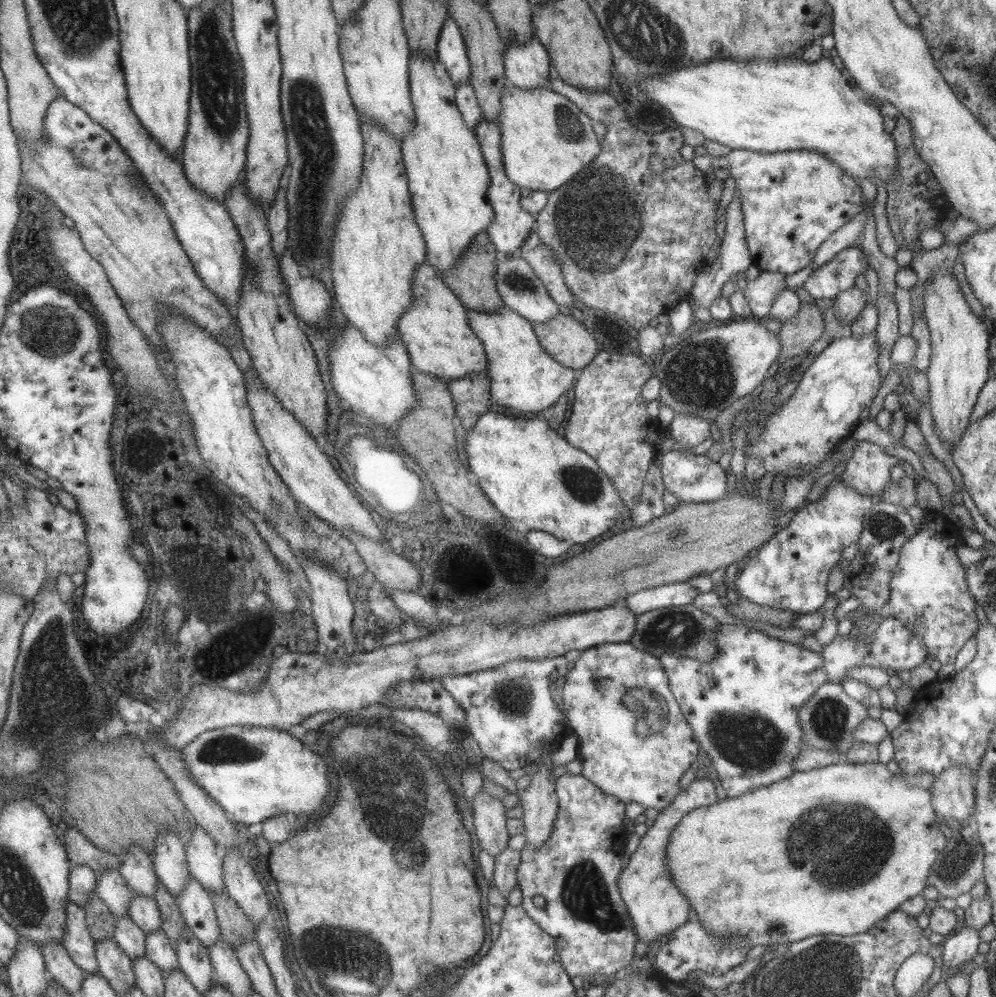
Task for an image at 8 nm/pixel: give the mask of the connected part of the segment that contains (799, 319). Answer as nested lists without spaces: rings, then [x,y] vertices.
[[[803,303],[797,315],[781,322],[777,339],[781,343],[781,350],[777,354],[777,364],[786,358],[797,356],[810,349],[823,333],[823,319],[821,319],[823,305],[816,303]]]

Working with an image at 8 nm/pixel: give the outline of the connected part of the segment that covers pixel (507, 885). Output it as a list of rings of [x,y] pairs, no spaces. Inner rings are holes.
[[[505,846],[493,862],[493,884],[498,894],[507,897],[507,894],[516,885],[516,870],[521,859],[518,850]]]

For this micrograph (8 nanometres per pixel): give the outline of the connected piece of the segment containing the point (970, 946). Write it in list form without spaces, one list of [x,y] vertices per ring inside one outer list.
[[[964,925],[942,944],[942,969],[960,970],[962,964],[971,961],[977,954],[979,943],[978,931]]]

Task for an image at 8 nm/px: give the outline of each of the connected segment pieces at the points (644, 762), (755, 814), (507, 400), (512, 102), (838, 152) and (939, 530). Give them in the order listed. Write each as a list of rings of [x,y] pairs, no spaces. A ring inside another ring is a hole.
[[[625,642],[597,644],[580,651],[564,677],[559,691],[567,728],[578,742],[580,775],[601,792],[615,796],[625,804],[637,802],[645,809],[655,808],[657,811],[669,806],[680,790],[679,778],[699,754],[699,743],[679,710],[659,659],[647,652],[639,652]]]
[[[842,761],[837,764],[829,764],[829,766],[823,768],[815,768],[815,770],[794,771],[791,776],[769,784],[769,786],[757,787],[755,790],[749,790],[749,792],[735,796],[735,798],[726,796],[724,799],[709,804],[709,806],[701,806],[701,808],[695,808],[691,812],[683,814],[679,824],[669,834],[669,840],[667,840],[667,846],[665,846],[665,865],[671,873],[673,883],[677,885],[677,889],[689,901],[692,909],[691,914],[700,921],[700,924],[712,936],[720,938],[720,940],[726,940],[728,946],[734,938],[743,936],[742,942],[748,944],[748,946],[769,946],[777,943],[776,954],[782,954],[788,950],[788,944],[798,942],[809,936],[857,935],[870,930],[877,922],[884,920],[905,900],[921,894],[923,888],[925,888],[927,872],[929,872],[931,864],[935,862],[935,856],[945,848],[946,831],[942,827],[940,816],[936,816],[931,807],[929,790],[934,779],[933,773],[925,772],[914,775],[901,772],[899,776],[893,775],[887,770],[886,764],[879,761],[865,764]],[[793,862],[797,862],[797,864],[811,862],[815,880],[821,882],[821,884],[831,884],[831,888],[823,886],[823,890],[821,890],[821,886],[811,876],[811,866],[795,866]]]
[[[501,306],[495,312],[466,309],[467,325],[483,343],[487,357],[486,374],[489,377],[491,401],[507,406],[517,415],[544,412],[568,388],[575,386],[577,373],[551,358],[538,343],[537,335],[528,320],[510,308]]]
[[[506,84],[499,105],[501,112],[495,122],[501,131],[503,170],[519,188],[549,193],[572,180],[602,149],[591,128],[592,120],[551,89],[527,91]]]
[[[792,55],[780,60],[763,60],[763,58],[755,58],[755,60],[731,60],[731,58],[723,58],[723,60],[709,60],[705,64],[691,64],[691,66],[681,66],[677,70],[671,70],[669,74],[659,77],[644,77],[637,83],[639,90],[645,91],[646,98],[651,98],[653,102],[657,102],[659,106],[665,108],[671,115],[671,118],[677,123],[677,126],[687,127],[697,131],[705,140],[711,140],[728,146],[733,150],[753,150],[753,152],[789,152],[789,150],[815,150],[825,154],[833,164],[837,164],[841,170],[845,170],[857,182],[861,178],[869,176],[877,176],[879,180],[889,180],[897,174],[897,149],[895,149],[895,141],[891,137],[891,133],[883,129],[883,118],[879,113],[878,107],[873,106],[867,101],[852,85],[844,72],[839,71],[831,60],[828,58],[821,58],[815,62],[805,62],[799,55]]]
[[[924,512],[920,519],[918,530],[913,533],[911,539],[905,541],[900,550],[898,564],[895,573],[890,579],[890,595],[887,605],[891,608],[891,616],[901,621],[907,629],[911,629],[927,647],[927,654],[931,654],[933,660],[941,664],[953,664],[955,654],[966,640],[971,640],[978,629],[977,616],[973,611],[974,600],[967,591],[966,568],[959,563],[957,551],[959,542],[944,539],[945,517],[939,513]]]

